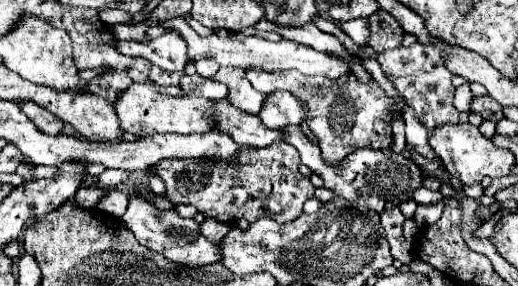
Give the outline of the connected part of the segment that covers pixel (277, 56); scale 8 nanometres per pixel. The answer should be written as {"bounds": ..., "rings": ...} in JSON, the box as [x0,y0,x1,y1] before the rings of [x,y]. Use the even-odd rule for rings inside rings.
{"bounds":[161,16,351,80],"rings":[[[183,16],[173,18],[173,20],[165,20],[161,22],[167,30],[181,30],[181,34],[185,34],[185,40],[189,40],[189,58],[193,60],[201,60],[201,58],[213,58],[215,62],[219,62],[221,66],[239,66],[243,70],[299,70],[305,76],[327,76],[333,80],[339,80],[341,76],[351,76],[351,68],[347,62],[343,62],[337,56],[331,56],[327,52],[319,52],[311,46],[293,42],[293,40],[265,40],[259,36],[249,36],[241,42],[237,40],[225,40],[219,38],[217,34],[213,36],[199,36]]]}

